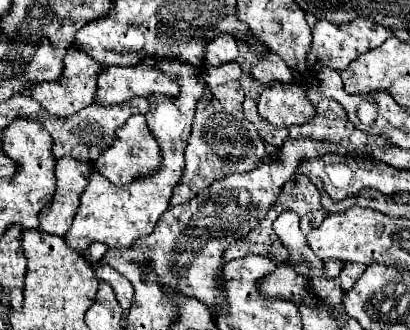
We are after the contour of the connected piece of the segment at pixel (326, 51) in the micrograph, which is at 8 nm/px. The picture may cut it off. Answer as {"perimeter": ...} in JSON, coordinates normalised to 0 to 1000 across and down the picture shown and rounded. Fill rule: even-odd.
{"perimeter":[[[868,55],[868,61],[844,67],[844,73],[815,73],[805,61],[776,61],[771,79],[761,85],[761,139],[756,139],[756,158],[771,158],[771,170],[751,170],[751,200],[756,206],[805,200],[815,212],[839,212],[878,164],[927,139],[951,109],[956,109],[951,85],[917,73],[902,55]]]}

